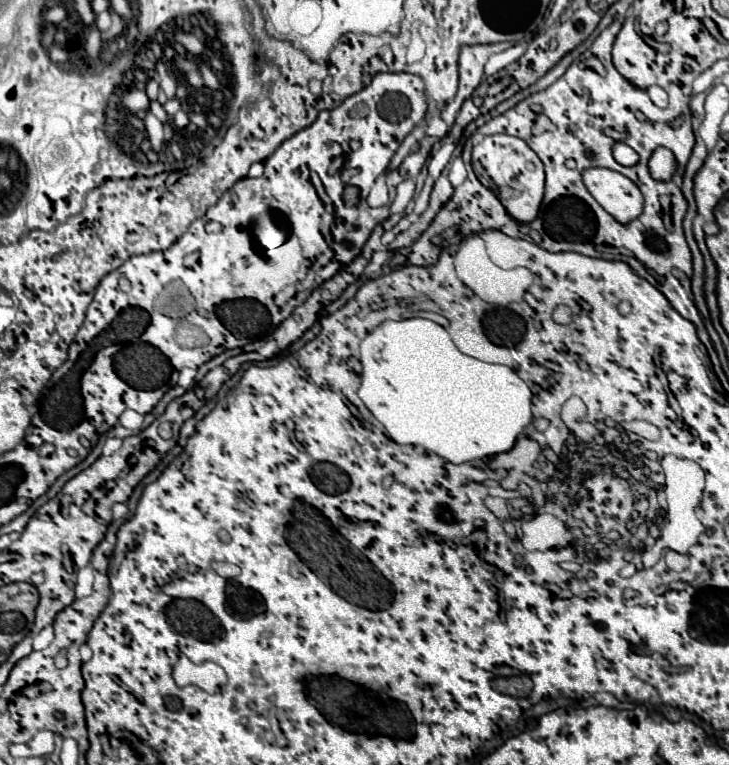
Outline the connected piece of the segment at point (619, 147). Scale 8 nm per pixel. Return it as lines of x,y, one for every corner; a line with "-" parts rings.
615,143
613,145
613,157
615,157
617,163
621,163
625,167
631,167
631,165
639,163
639,155
627,143

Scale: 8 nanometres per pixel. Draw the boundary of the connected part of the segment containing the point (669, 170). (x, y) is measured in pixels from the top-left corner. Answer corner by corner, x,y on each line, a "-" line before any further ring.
657,147
651,161
649,161
649,169
651,169
651,175
659,181
667,181
671,179
673,171
675,171
675,157
673,153
667,149
667,147

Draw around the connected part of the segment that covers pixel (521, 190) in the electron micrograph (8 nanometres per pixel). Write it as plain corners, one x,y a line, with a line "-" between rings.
511,135
485,137
473,147
473,171
477,179
499,197
499,201
507,207
509,215
513,215
519,223
529,223
537,217
543,199
545,173
541,159
535,151
529,149
523,139

